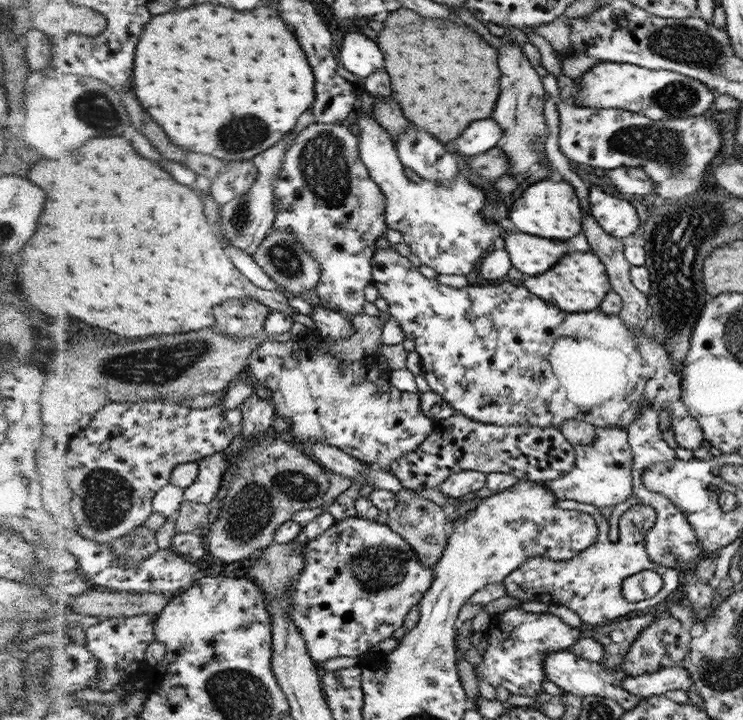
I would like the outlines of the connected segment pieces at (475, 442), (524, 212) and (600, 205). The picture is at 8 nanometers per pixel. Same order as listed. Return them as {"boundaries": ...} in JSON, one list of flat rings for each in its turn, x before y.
{"boundaries":[[[464,415,450,416,446,420,435,421,435,430,418,449,404,454,392,464,390,472,402,481,404,489,415,490,438,487,454,473,473,470,481,473,508,473,518,480,554,481,564,473,575,468,575,448,558,427,540,427,540,425,496,425,483,423]],[[558,177,546,178,526,188,509,209,507,222,522,233,566,242,583,230,578,196,570,183]],[[600,188,590,189,590,212,606,233,619,239,640,228,636,208,626,200,604,194]]]}

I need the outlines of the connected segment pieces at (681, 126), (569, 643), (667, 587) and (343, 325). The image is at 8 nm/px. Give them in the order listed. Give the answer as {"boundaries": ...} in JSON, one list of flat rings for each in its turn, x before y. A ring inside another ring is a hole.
{"boundaries":[[[544,75,544,86,548,86,550,100,556,104,560,113,560,136,558,137,559,149,568,160,580,164,588,164,595,168,636,167,642,168,648,178,654,182,653,193,650,198,662,198,668,204,676,200,695,196,701,191,706,191,713,182,709,176,708,168,718,158,720,148,724,146,721,127,716,118,710,116,692,116,690,118,674,118,673,120,651,120,643,114,620,108,576,108,568,101,561,101,557,77]],[[517,608,491,618,485,632,488,647,484,649,482,662,473,664,473,674,477,682,483,679,494,689,504,688,511,695,520,694,530,698,542,693,543,682,549,680,544,669,544,658,552,652,570,651,580,638,580,629,564,624,558,616,548,611,532,614]],[[558,500,558,505,564,509,591,514,598,523,598,541,566,562,557,562,546,557,527,558,527,561,503,582,506,596,521,599,523,603,547,600,554,604,561,604,574,611,583,622,600,624,600,622,616,621,632,612,642,612,658,602,662,604,662,600,678,588,678,580,680,580,678,570,655,563,645,548,645,533,655,526,658,517,651,506,635,504,624,512,618,520,619,539,612,541,608,540,608,521,600,513,600,508,576,502,576,500],[644,570,652,570,660,574,663,587,658,594,652,596,651,600,632,603,622,594,624,580]],[[320,304,314,306,310,317,314,319,314,329,322,338,348,339,355,334,353,324,346,322,344,315]]]}

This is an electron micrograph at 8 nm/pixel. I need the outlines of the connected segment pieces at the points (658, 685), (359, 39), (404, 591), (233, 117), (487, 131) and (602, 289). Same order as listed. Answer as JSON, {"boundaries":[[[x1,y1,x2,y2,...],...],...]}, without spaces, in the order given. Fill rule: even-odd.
{"boundaries":[[[680,664,656,670,655,673,642,674,633,678,628,677,623,682,623,687,644,699,662,695,670,690,695,691,690,672]],[[358,31,346,33,338,58,345,70,362,80,384,66,378,42]],[[358,516,336,521,332,527,324,531,321,536,306,542,305,570,303,574,298,574,293,578,294,591,291,595,291,610,287,616,294,622,296,626,300,626,300,630,304,632,304,638,307,640,308,654,316,663,322,664,330,658,338,656,358,657,364,652,371,652,371,648,376,644,392,637,394,630,398,630,404,624,407,614,423,601,424,593,431,588,432,582,435,581,435,571,430,566,420,563,419,557,416,555,414,548,396,532,392,531,386,524,381,524,374,519,365,519]],[[196,3,186,8,175,8,168,13,156,15,150,25,147,26,147,32,143,34,140,44,137,48,136,56,136,92,142,100,142,104,148,108,148,112,166,128,174,144,188,146,189,151,211,154,226,161,250,160,256,158,259,154,266,153,267,150,274,148,286,136,295,133,296,126,300,122,300,116,304,110,308,110,314,102,314,76,310,70,310,64,304,56,304,50,300,46,298,36,290,28,282,12,277,8,271,8,263,5,256,10,233,9,232,7,218,6,218,4]],[[492,118,478,120,464,130,464,136,451,141,450,148,461,156,476,156,498,145,503,131]],[[571,249,570,256,564,256,552,268,548,274,538,274,536,276,526,276,523,285,527,287,532,294,539,295,541,299,554,303,560,310,572,312,590,312,599,308,603,304,604,297,610,293,610,283,604,270,604,263,598,255,591,251,580,252]]]}

